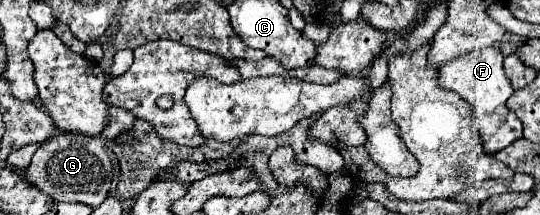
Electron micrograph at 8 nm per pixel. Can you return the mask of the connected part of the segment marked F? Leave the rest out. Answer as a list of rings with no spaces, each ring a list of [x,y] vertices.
[[[485,47],[481,51],[465,53],[453,59],[453,63],[445,63],[445,67],[441,67],[439,71],[439,85],[447,91],[459,93],[465,101],[471,103],[475,113],[475,123],[483,135],[487,153],[497,153],[523,135],[521,121],[505,105],[513,93],[513,87],[503,71],[503,59],[505,55],[497,47]]]

